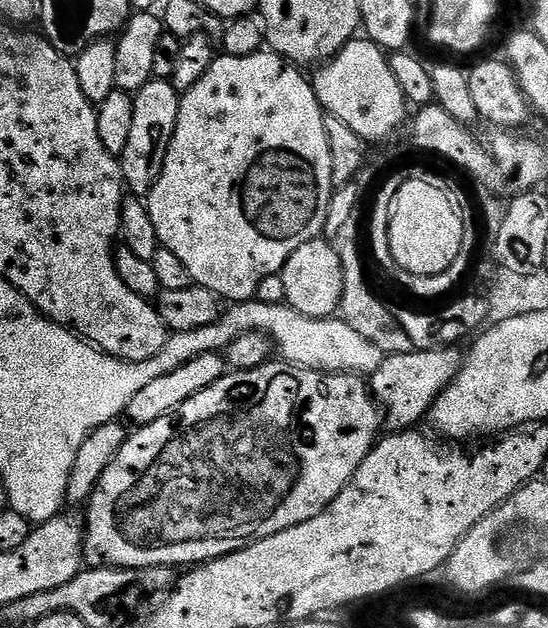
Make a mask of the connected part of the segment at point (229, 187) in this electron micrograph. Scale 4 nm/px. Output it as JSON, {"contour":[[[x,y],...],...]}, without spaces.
{"contour":[[[260,50],[248,56],[216,55],[209,70],[205,70],[201,82],[182,93],[177,126],[169,150],[165,154],[161,178],[157,178],[151,195],[146,197],[149,218],[153,218],[153,227],[157,229],[160,245],[177,254],[177,259],[189,270],[192,285],[209,290],[214,296],[219,297],[220,301],[255,299],[257,286],[261,286],[265,278],[280,275],[293,250],[297,250],[297,246],[305,246],[305,242],[316,239],[327,227],[327,211],[333,191],[333,154],[329,154],[329,138],[325,138],[323,121],[325,113],[315,96],[312,81],[308,77],[306,80],[299,72],[302,71],[296,65],[270,50]]]}

